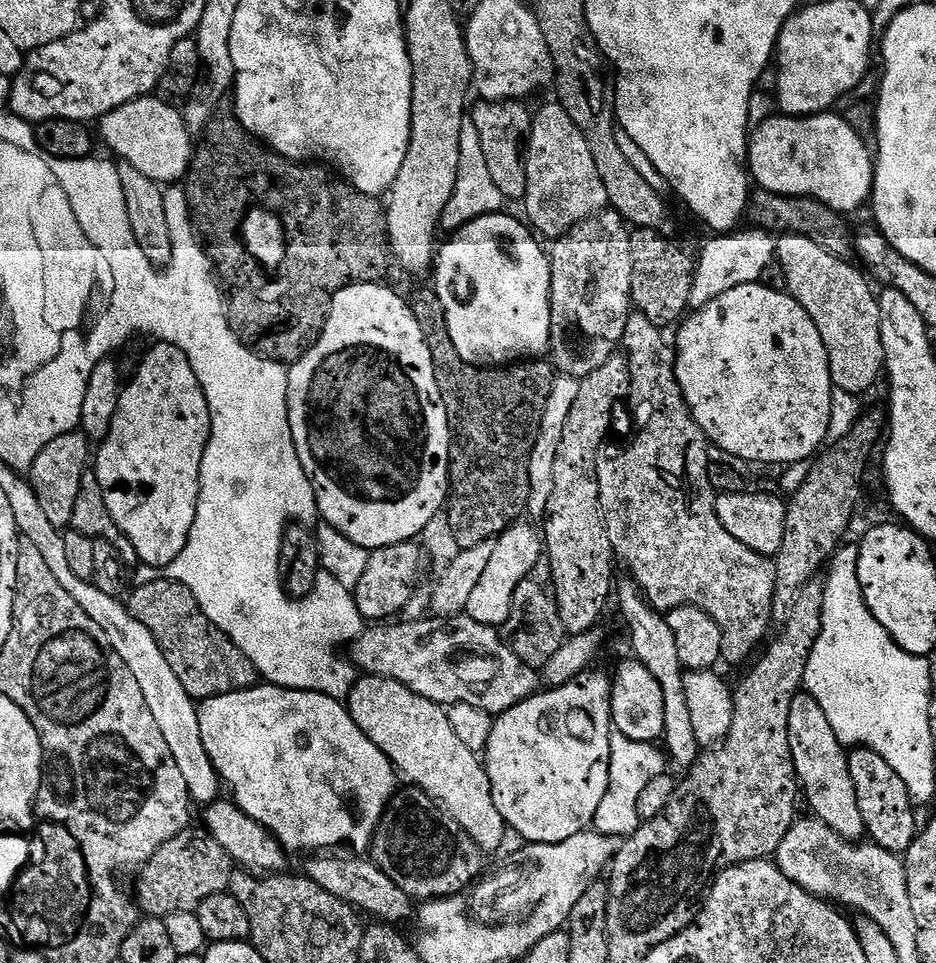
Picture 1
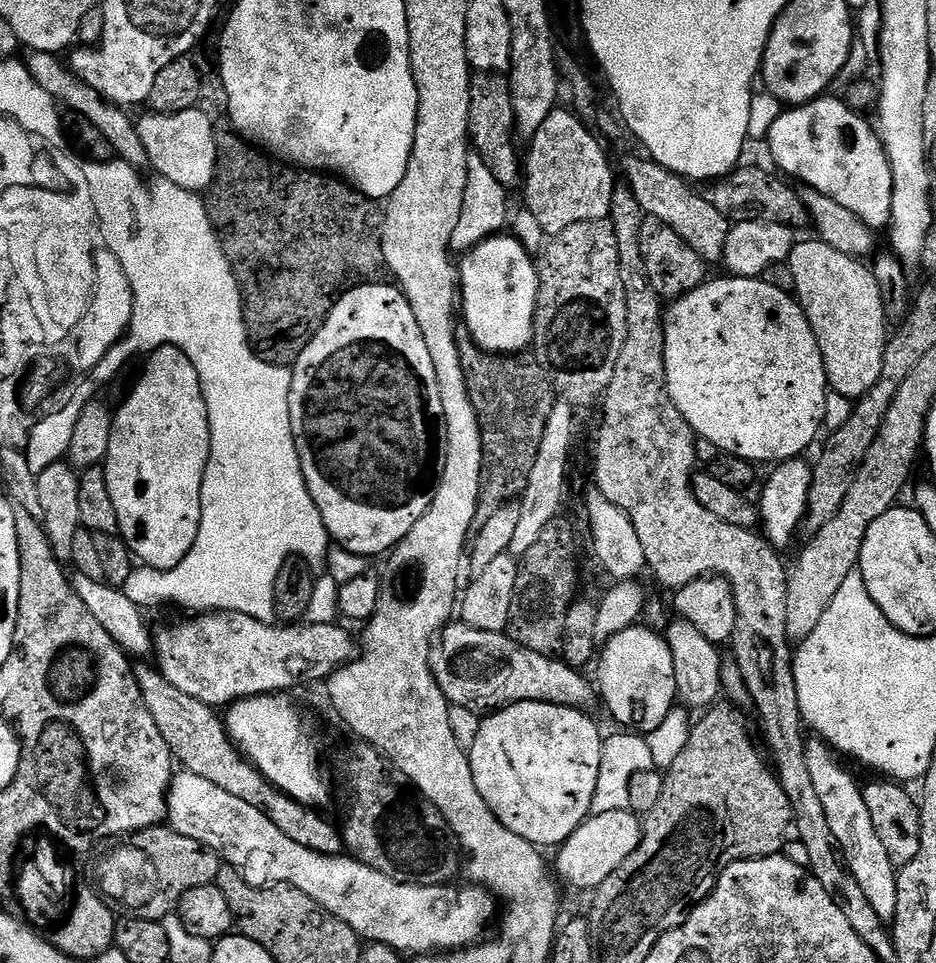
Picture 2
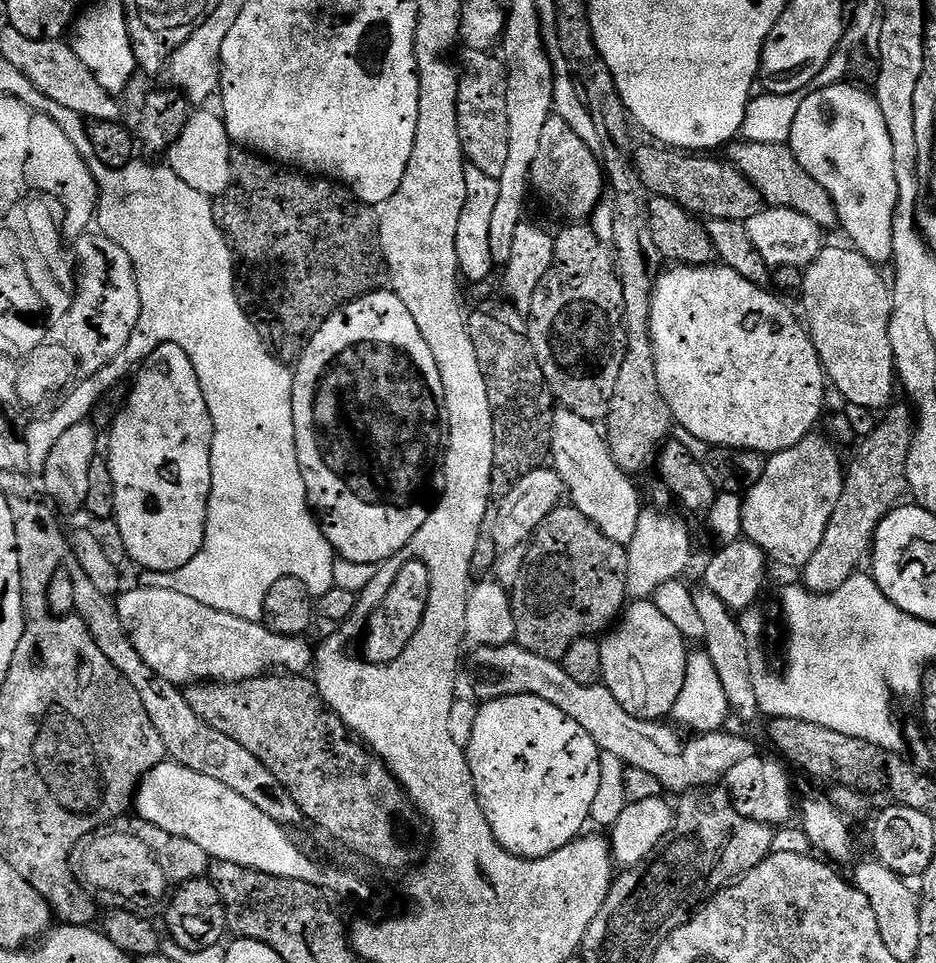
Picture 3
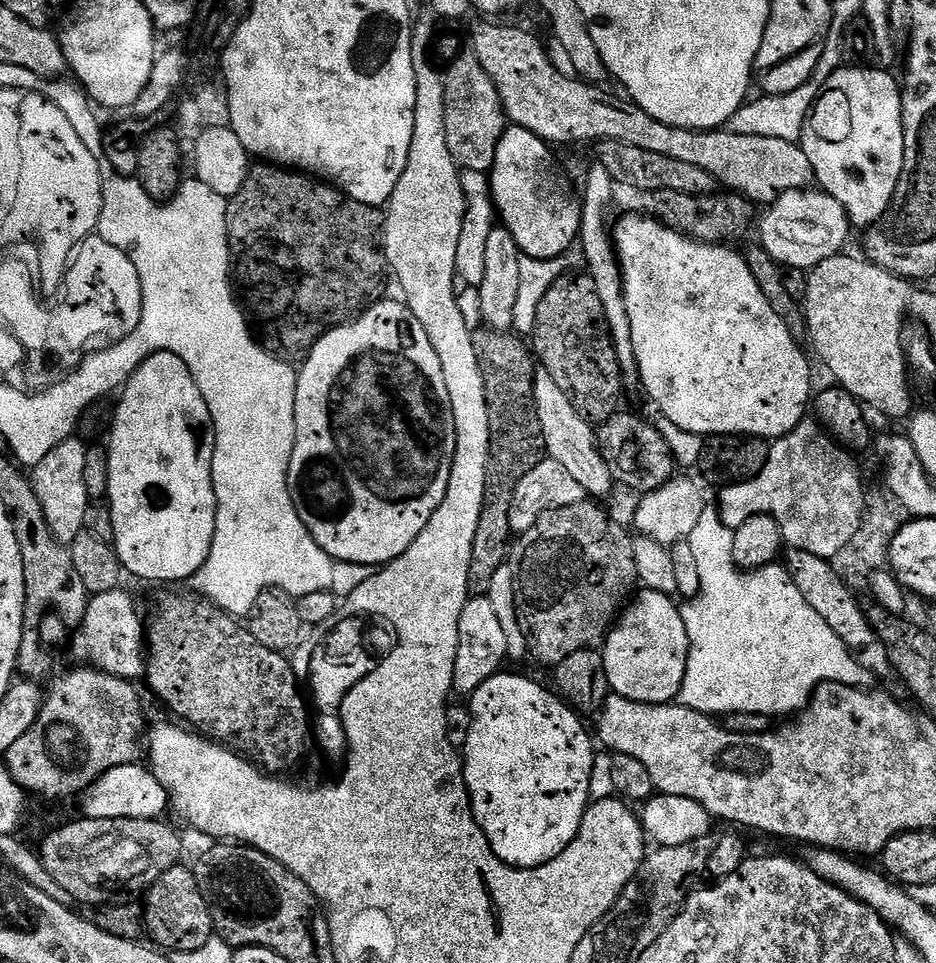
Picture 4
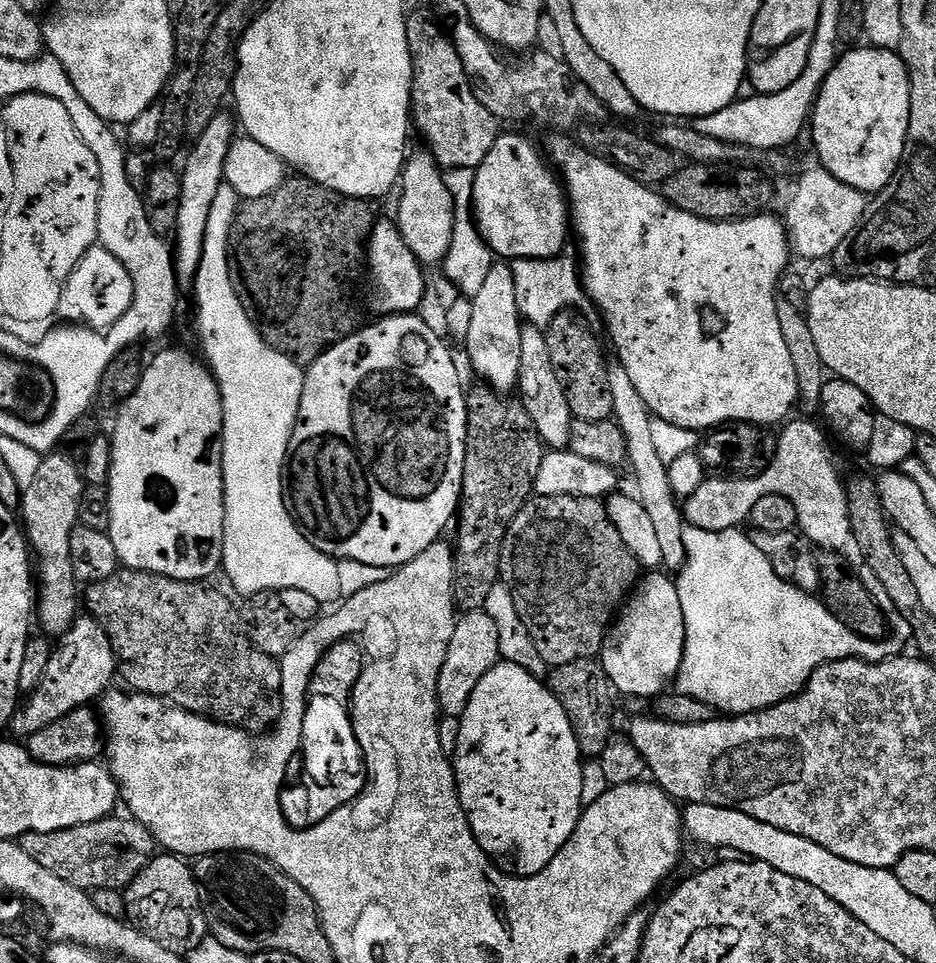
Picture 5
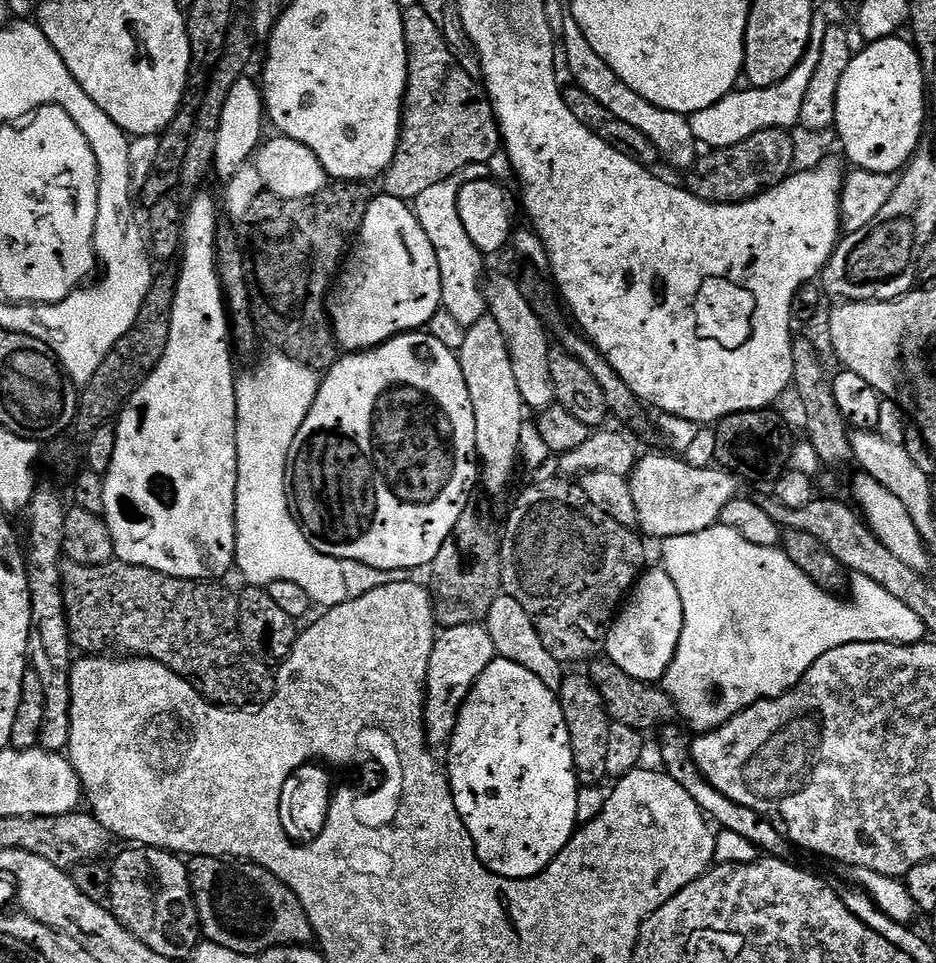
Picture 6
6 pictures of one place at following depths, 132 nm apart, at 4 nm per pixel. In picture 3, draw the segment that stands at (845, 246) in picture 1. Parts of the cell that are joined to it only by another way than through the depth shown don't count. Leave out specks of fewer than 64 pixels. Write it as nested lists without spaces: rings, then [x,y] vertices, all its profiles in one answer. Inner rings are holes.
[[[652,142],[645,148],[637,147],[634,159],[638,174],[652,196],[670,198],[705,221],[729,220],[743,224],[766,207],[762,194],[727,159],[708,160],[712,158],[704,154],[685,154]]]

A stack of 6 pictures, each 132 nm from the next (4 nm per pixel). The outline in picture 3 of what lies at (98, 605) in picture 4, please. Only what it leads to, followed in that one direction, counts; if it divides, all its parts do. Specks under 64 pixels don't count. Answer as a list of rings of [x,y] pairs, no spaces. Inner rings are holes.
[[[137,586],[129,592],[121,591],[115,606],[142,661],[166,681],[179,686],[201,682],[237,684],[277,670],[304,674],[314,664],[313,645],[308,645],[304,636],[274,634],[262,622],[202,606],[202,602],[178,594],[178,590]]]

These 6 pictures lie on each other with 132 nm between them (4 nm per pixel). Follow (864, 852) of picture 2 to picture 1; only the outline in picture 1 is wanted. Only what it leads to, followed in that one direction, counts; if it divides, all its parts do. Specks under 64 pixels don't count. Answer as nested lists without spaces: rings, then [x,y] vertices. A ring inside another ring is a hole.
[[[801,694],[790,702],[790,754],[794,758],[796,778],[802,789],[802,796],[812,807],[811,815],[826,822],[830,830],[837,832],[844,840],[860,842],[865,839],[862,810],[858,810],[858,794],[854,794],[854,778],[850,778],[848,752],[845,745],[830,730],[830,722],[822,706],[812,696]]]

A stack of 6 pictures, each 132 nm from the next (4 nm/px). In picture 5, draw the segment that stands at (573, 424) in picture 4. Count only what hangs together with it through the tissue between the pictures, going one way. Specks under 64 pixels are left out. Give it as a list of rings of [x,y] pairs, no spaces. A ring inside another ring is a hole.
[[[528,324],[520,332],[522,334],[521,365],[516,387],[519,399],[532,415],[532,421],[536,424],[538,434],[544,439],[545,445],[552,450],[567,449],[572,442],[574,417],[568,405],[568,399],[563,396],[564,387],[559,382],[554,364],[550,359],[550,348],[546,344],[545,331]],[[539,396],[548,400],[536,400]]]

